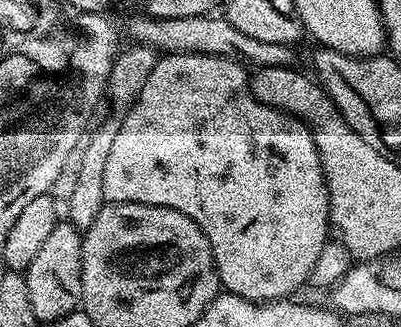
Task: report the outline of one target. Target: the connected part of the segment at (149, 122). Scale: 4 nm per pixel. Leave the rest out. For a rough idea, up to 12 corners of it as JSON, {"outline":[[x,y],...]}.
{"outline":[[166,54],[104,198],[192,218],[219,285],[293,297],[332,232],[309,128]]}

